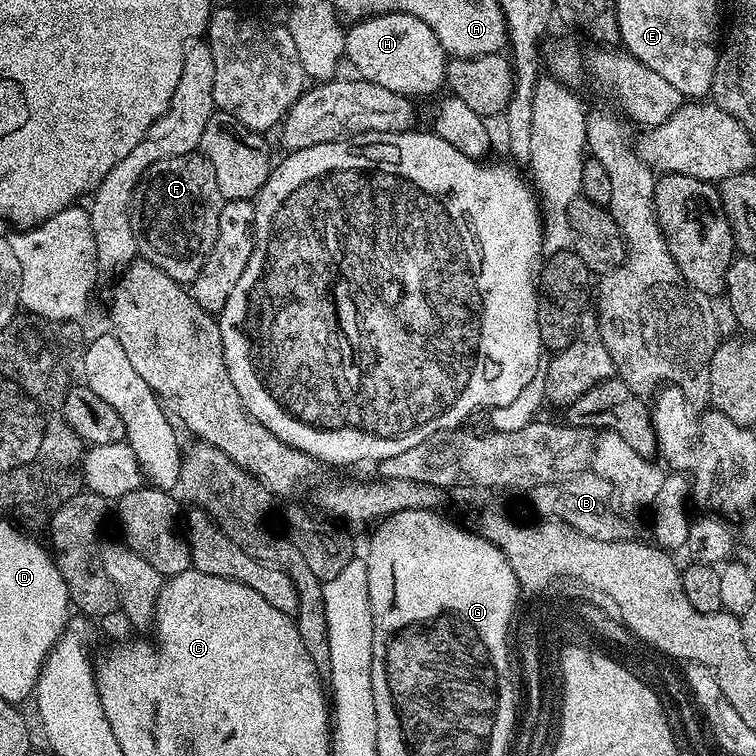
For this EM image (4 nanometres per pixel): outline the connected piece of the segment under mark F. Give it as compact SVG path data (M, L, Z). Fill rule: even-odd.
M203 154L158 161L144 173L138 187L138 212L144 215L144 225L138 228L139 255L178 283L191 285L218 238L224 201L214 182L214 166Z

